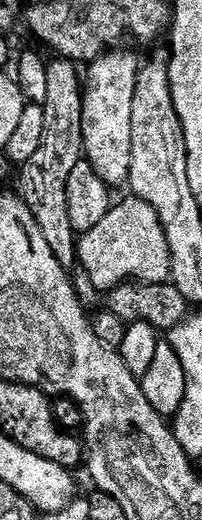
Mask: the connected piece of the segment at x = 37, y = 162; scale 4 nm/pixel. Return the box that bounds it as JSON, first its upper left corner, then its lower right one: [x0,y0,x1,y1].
[18,57,84,268]

